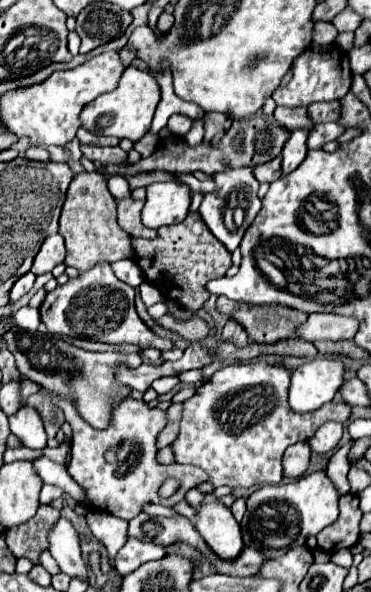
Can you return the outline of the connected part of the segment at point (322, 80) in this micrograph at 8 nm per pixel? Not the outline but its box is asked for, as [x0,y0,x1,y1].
[273,43,351,107]

